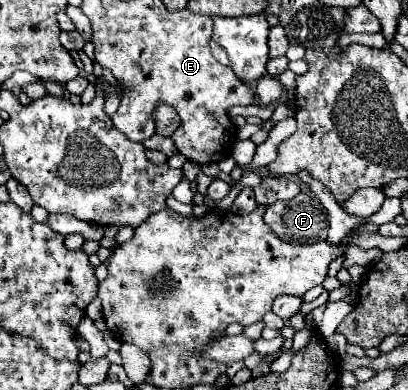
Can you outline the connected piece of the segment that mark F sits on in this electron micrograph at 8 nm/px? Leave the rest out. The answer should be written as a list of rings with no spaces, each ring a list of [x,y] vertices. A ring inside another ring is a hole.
[[[302,191],[292,201],[268,205],[264,221],[284,241],[300,245],[322,241],[328,235],[328,211],[306,191]]]

